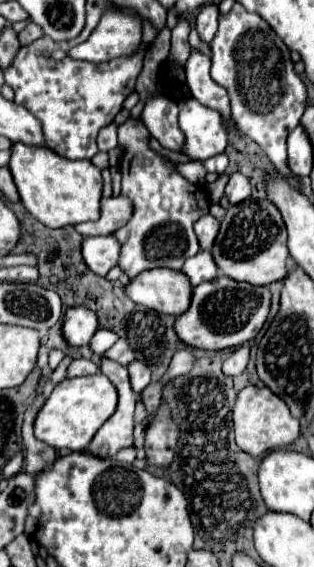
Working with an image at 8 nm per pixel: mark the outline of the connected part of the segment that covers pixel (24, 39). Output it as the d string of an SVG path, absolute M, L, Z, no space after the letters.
M29 22L29 24L19 32L19 42L25 46L25 44L29 44L29 42L41 38L41 36L43 36L43 34L41 34L41 28L35 26L33 22Z

